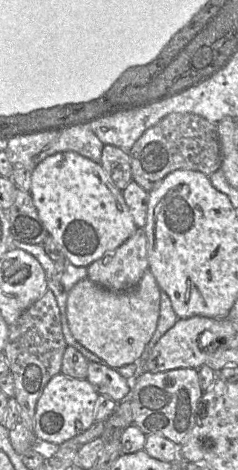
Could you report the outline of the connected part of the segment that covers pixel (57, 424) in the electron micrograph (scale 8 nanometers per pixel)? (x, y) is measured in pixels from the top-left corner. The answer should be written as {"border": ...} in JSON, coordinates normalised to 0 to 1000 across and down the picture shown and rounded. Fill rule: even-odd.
{"border":[[[248,794],[193,817],[151,862],[143,923],[155,934],[252,949],[349,921],[399,898],[403,853],[416,838],[366,806],[324,806]]]}

